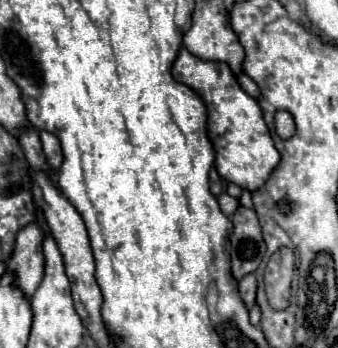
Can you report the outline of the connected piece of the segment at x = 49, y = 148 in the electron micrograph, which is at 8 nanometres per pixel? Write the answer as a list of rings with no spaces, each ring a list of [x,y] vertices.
[[[42,130],[42,132],[40,132],[40,142],[42,142],[44,154],[46,154],[46,158],[48,158],[48,164],[50,164],[54,170],[58,170],[60,164],[62,164],[62,150],[60,150],[58,138],[56,138],[52,132]]]

